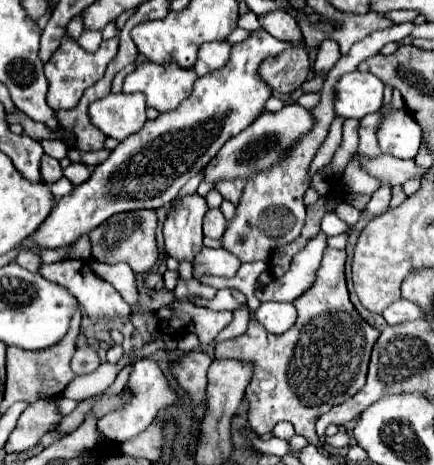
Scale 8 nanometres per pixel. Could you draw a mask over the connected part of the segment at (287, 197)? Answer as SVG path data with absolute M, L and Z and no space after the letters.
M402 22L402 24L394 24L386 30L376 30L372 34L368 34L364 40L360 40L356 46L350 48L348 56L342 56L336 66L332 68L332 72L328 74L320 94L322 100L318 104L318 108L312 110L314 114L314 130L302 138L300 144L296 144L296 148L292 152L288 152L288 156L284 156L284 160L280 162L280 166L272 168L272 172L264 172L260 176L254 176L252 180L246 182L244 188L244 196L240 198L240 204L236 206L236 216L234 220L228 224L224 236L222 236L222 244L226 250L230 250L232 254L240 256L242 262L254 262L254 260L266 260L270 256L272 250L276 250L278 246L284 246L292 240L296 240L300 236L300 230L304 226L304 202L302 196L308 190L310 178L308 174L308 166L310 160L314 158L314 154L318 152L322 140L328 134L328 126L334 120L334 112L332 112L332 100L334 100L334 86L338 82L338 78L346 72L352 72L358 68L360 62L364 62L366 58L374 56L380 52L382 46L386 46L388 42L396 42L402 40L406 36L410 36L414 30L414 22Z

